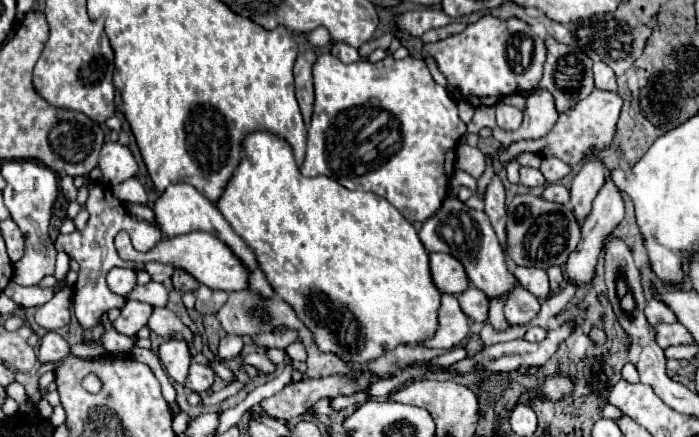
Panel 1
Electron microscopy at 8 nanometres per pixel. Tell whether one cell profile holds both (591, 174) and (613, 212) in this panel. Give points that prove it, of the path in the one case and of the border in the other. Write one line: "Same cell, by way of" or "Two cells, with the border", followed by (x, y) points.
Two cells, with the border (580, 223), (583, 223), (585, 218), (591, 213), (593, 200), (597, 197), (601, 186), (604, 184), (606, 175), (608, 175)

